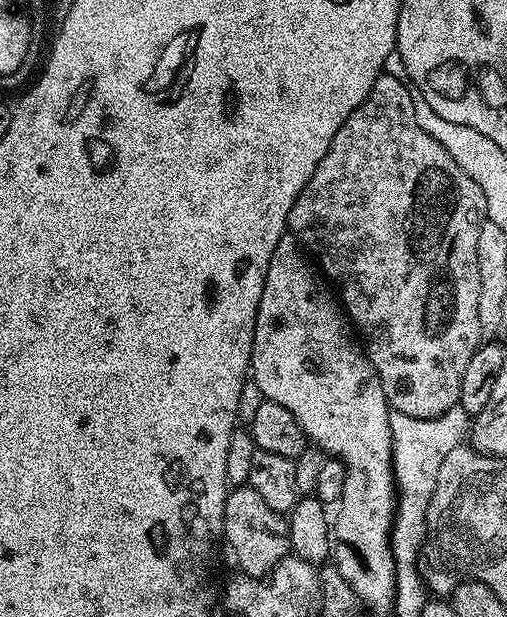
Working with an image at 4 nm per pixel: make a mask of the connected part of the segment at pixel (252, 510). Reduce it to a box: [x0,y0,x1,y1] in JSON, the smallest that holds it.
[222,486,291,579]

